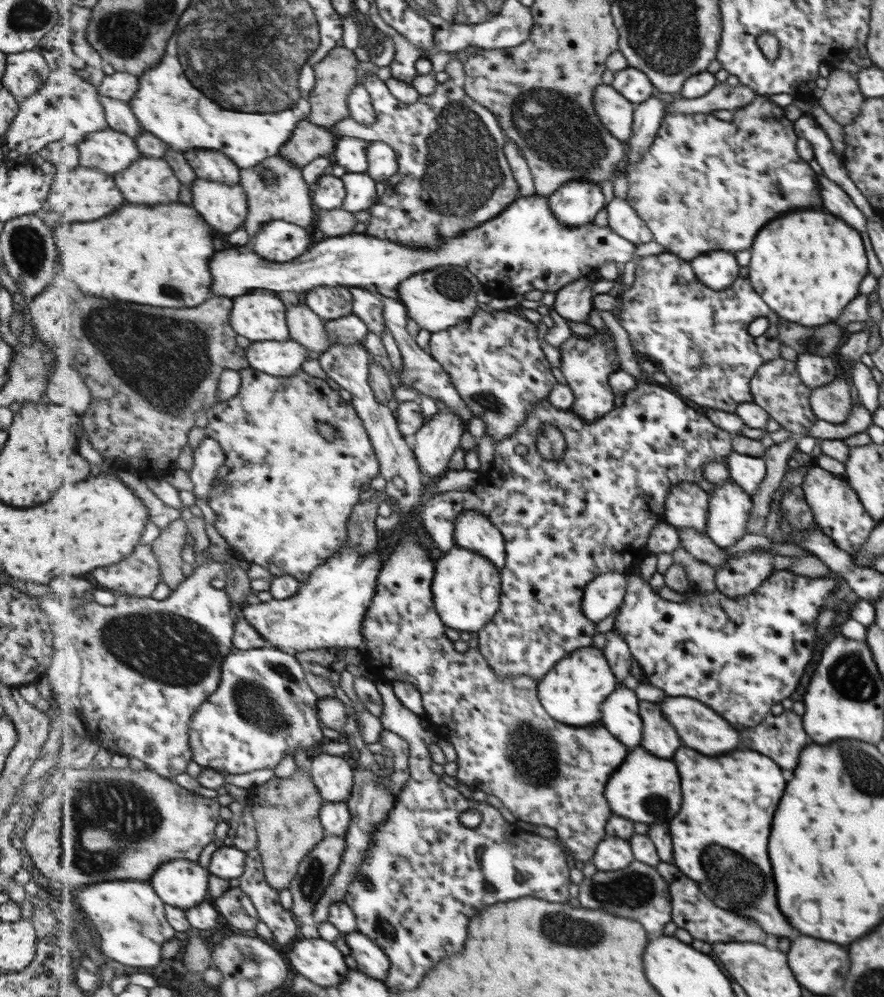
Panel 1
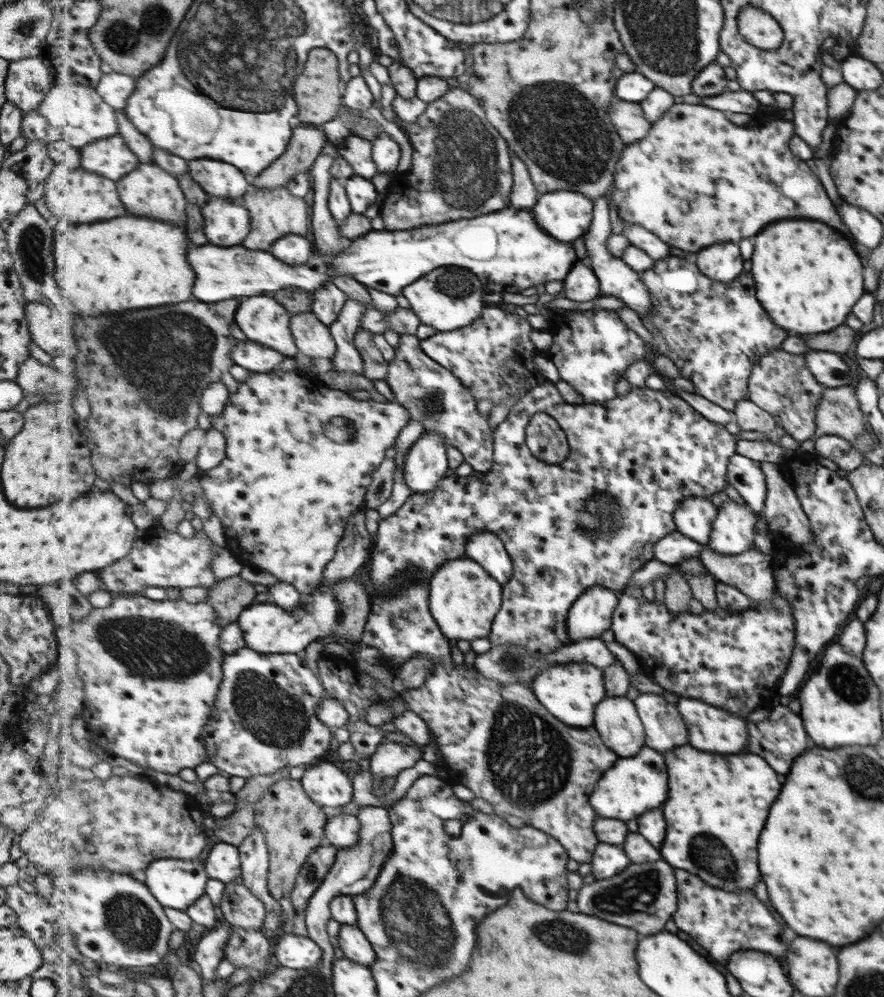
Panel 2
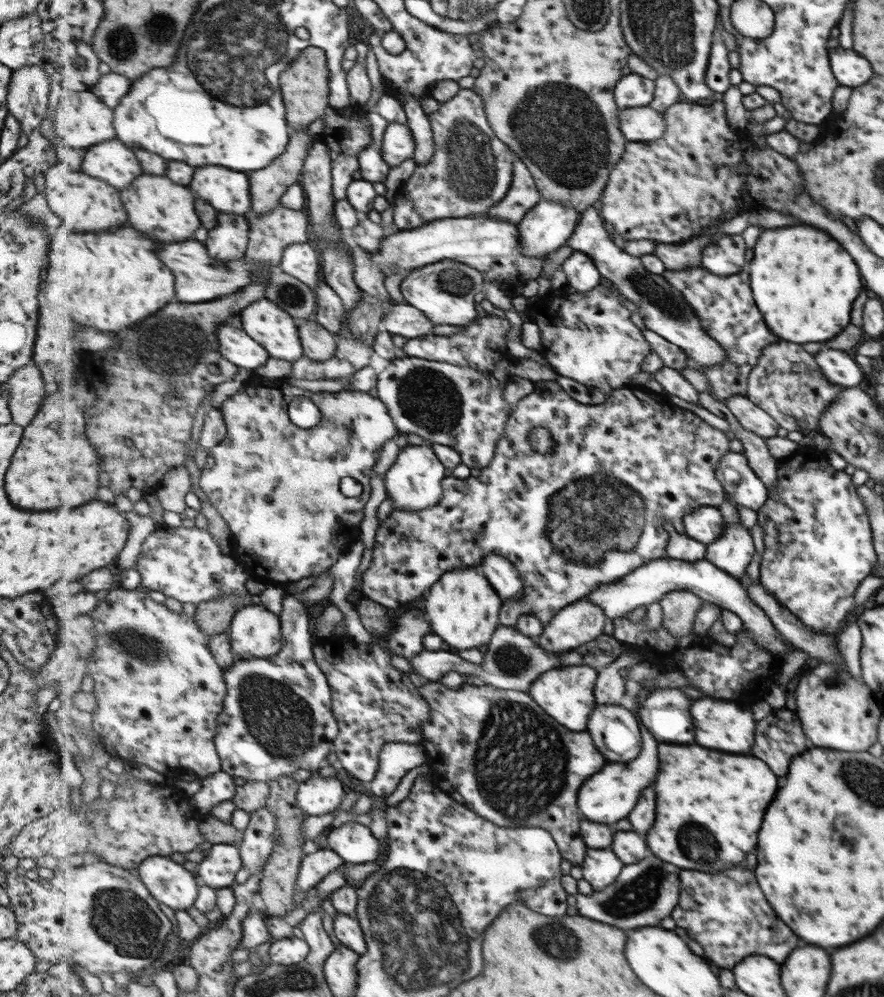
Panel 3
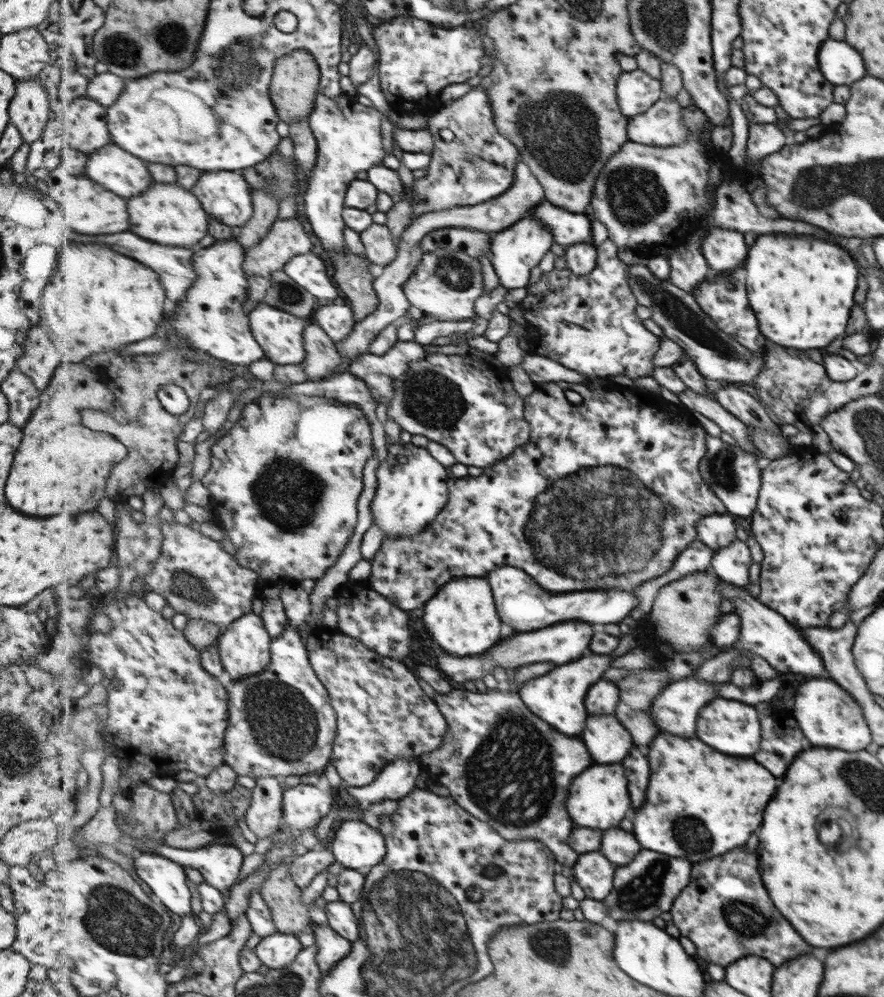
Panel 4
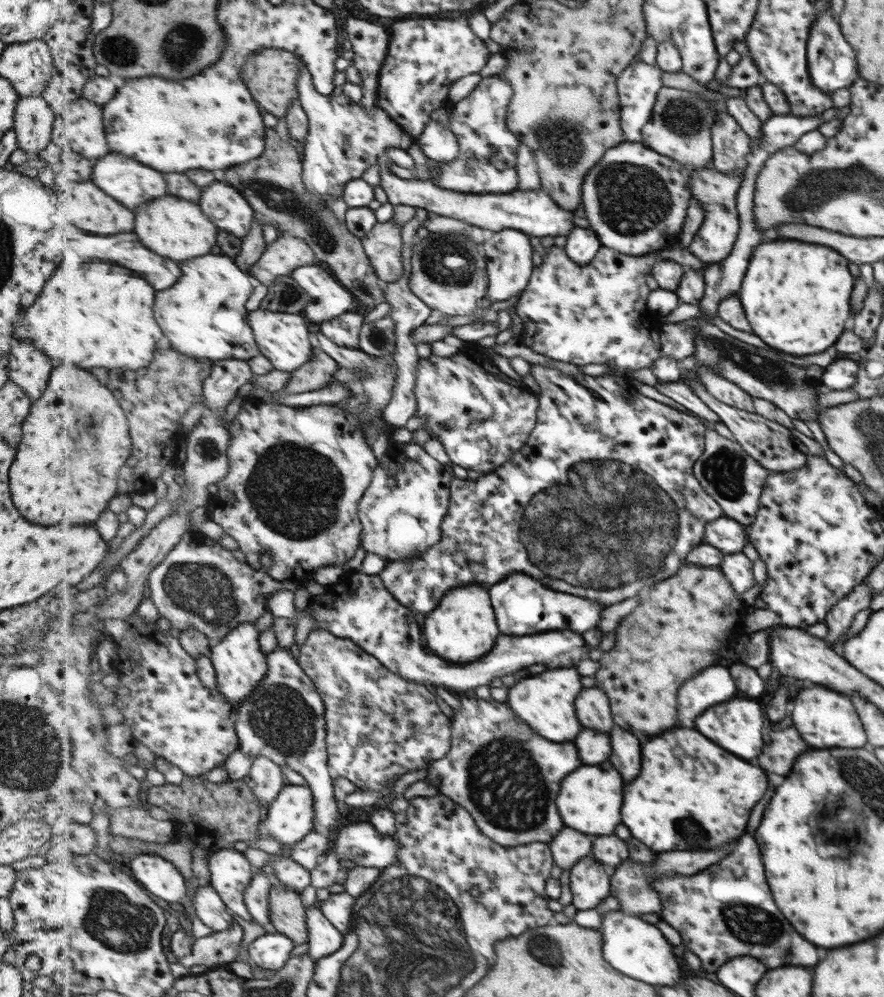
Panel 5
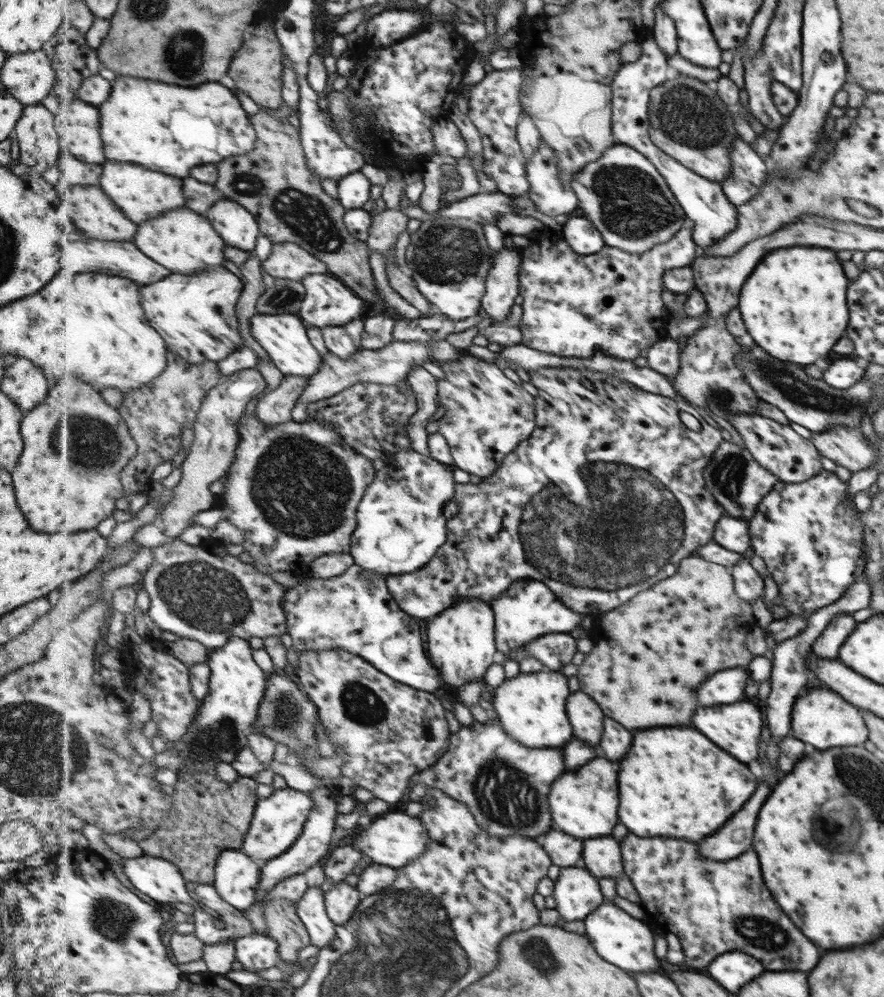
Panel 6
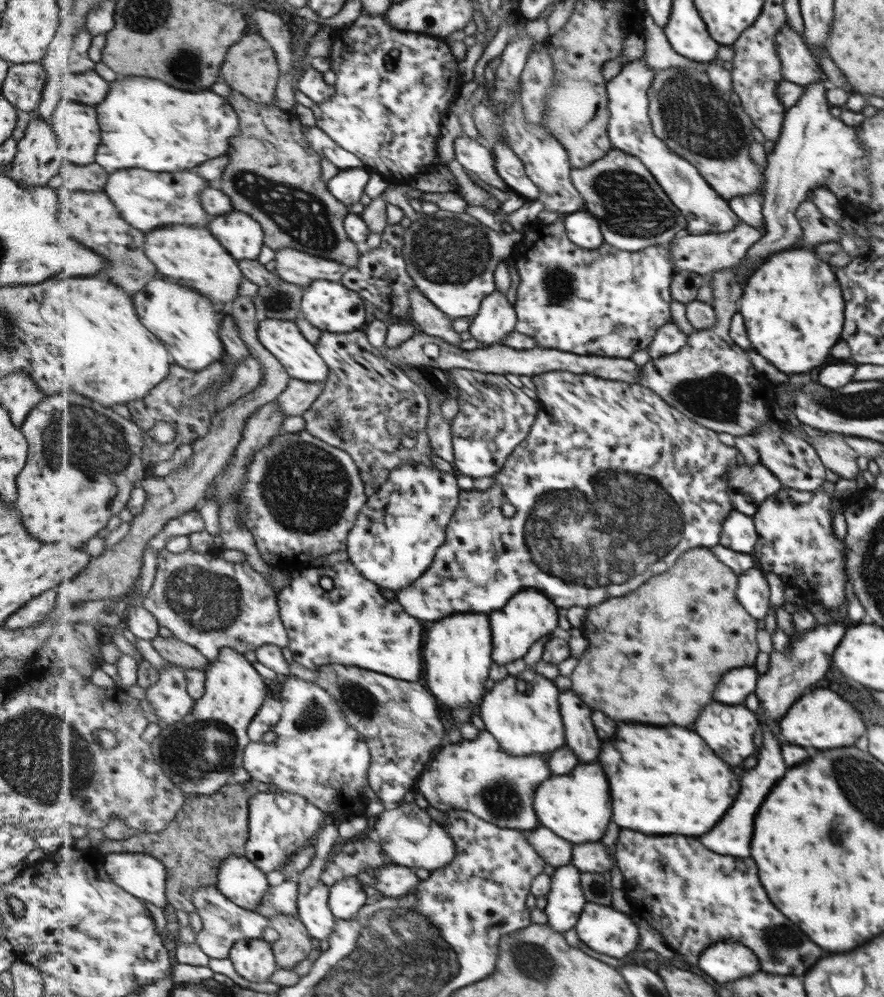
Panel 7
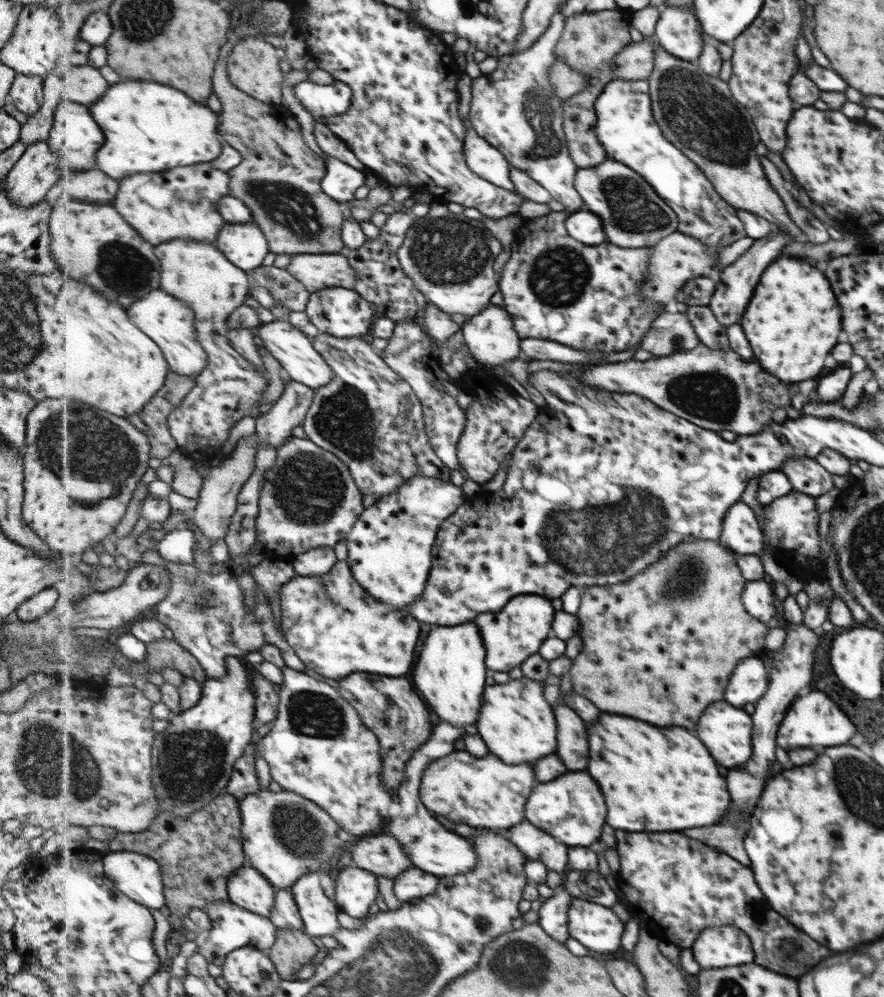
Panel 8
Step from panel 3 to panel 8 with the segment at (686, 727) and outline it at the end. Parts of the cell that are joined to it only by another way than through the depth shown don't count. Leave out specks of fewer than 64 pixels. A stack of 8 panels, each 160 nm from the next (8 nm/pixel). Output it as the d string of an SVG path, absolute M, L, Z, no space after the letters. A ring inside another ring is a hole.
M761 656L745 658L739 662L729 678L725 689L725 702L733 706L742 706L760 698L767 688L767 673L761 663Z

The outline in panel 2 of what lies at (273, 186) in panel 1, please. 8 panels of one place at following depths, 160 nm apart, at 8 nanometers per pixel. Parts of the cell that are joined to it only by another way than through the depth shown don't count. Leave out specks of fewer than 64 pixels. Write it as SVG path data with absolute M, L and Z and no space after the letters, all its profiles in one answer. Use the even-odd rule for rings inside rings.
M251 183L249 192L243 196L245 206L252 217L252 232L244 241L249 250L269 251L276 246L277 242L285 238L288 234L298 234L305 237L311 228L311 212L307 200L295 196L286 187L276 189L262 189Z

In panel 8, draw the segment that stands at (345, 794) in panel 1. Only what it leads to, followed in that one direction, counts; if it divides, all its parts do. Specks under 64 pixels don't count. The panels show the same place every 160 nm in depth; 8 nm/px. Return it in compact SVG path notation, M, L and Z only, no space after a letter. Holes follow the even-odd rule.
M264 789L243 799L240 803L242 818L244 819L243 845L248 864L261 871L279 889L291 888L304 874L313 871L329 871L333 864L335 852L342 843L337 838L338 823L324 807L318 805L293 791L269 792Z

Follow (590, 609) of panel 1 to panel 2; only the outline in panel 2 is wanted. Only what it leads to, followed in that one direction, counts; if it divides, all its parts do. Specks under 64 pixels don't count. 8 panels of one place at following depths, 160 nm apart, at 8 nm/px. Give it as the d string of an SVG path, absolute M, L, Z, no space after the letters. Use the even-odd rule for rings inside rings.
M595 585L576 600L568 616L568 629L572 642L600 638L605 630L611 629L615 609L620 604L619 595L620 593L611 591L609 587Z

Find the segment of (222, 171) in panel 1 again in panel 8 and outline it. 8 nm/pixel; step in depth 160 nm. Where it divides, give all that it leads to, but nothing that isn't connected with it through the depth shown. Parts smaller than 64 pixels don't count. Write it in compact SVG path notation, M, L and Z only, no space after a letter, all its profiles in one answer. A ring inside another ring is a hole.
M255 222L225 224L220 230L216 246L225 257L247 274L263 266L265 258L271 253L270 244L264 231Z

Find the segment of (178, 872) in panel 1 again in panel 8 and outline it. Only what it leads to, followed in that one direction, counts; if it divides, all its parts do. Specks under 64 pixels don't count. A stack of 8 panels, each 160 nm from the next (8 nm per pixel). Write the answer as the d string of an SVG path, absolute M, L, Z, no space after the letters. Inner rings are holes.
M109 852L104 856L104 870L119 890L149 908L163 908L163 878L157 860L141 852Z

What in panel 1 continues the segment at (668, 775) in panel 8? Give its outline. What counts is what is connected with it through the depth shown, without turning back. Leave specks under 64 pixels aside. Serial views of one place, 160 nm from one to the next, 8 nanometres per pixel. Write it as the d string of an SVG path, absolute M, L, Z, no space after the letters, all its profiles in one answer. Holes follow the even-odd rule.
M687 746L679 748L675 758L677 768L681 770L683 790L685 790L685 802L681 808L681 814L677 814L677 820L671 822L671 834L675 842L675 864L680 867L689 878L695 882L701 882L701 888L705 894L713 894L713 902L717 906L725 906L725 910L731 910L733 914L745 914L745 908L753 904L757 898L757 922L769 930L773 936L791 936L791 926L785 922L781 912L775 904L775 884L771 876L771 866L767 860L767 836L773 812L777 808L777 802L781 798L781 792L785 788L785 780L781 778L781 770L775 762L771 762L767 756L761 756L757 752L745 750L733 750L725 756L705 756L697 750L691 750Z

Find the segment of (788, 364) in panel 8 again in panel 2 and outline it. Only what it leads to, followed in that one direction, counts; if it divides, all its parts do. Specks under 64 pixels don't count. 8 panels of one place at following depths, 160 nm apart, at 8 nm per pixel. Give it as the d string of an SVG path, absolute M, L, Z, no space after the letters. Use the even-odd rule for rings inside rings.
M785 220L765 226L751 240L751 270L747 271L753 280L757 278L757 298L769 310L769 318L783 330L797 334L829 332L843 324L851 306L863 296L859 255L833 228L811 220Z

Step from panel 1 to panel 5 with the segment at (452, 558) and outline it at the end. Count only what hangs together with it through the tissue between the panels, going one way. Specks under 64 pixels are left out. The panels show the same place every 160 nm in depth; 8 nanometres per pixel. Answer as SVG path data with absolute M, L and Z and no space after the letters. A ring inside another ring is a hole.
M467 585L449 591L440 605L427 614L425 634L435 655L451 662L469 664L487 656L502 634L490 589L483 585Z

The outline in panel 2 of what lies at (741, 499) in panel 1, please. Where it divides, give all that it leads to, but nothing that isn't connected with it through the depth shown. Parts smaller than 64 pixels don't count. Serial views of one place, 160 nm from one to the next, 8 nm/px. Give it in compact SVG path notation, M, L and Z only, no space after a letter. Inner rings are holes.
M728 499L718 510L709 545L726 557L745 553L752 548L753 524L755 516L745 502L737 504Z

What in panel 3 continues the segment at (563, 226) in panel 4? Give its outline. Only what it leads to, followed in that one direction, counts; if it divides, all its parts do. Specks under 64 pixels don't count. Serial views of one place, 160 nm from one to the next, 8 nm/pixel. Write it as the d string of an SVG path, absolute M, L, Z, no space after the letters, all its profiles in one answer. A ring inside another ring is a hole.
M589 207L582 212L582 219L579 221L578 228L567 245L574 251L583 252L591 257L596 262L597 269L601 272L602 277L606 277L617 284L624 298L638 307L646 328L680 346L695 366L713 369L725 362L724 346L721 346L721 343L708 333L707 327L701 322L697 311L689 305L683 292L677 287L673 287L673 284L669 283L669 280L662 275L649 272L640 257L631 256L631 254L627 254L625 250L619 248L609 238L604 217L599 214L597 208Z

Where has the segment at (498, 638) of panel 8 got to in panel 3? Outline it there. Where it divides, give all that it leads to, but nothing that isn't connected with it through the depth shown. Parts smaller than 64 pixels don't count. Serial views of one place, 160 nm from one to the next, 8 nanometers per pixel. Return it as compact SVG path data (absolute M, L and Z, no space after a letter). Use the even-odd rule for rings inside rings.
M497 553L483 558L479 569L492 582L503 602L523 594L524 579L518 568L506 557ZM671 557L651 561L648 565L634 570L613 584L600 586L587 597L587 600L602 606L605 614L611 620L615 620L633 612L639 606L647 606L653 602L659 603L667 593L674 590L693 591L708 603L730 610L741 619L742 626L750 632L750 635L771 655L781 657L782 662L787 654L793 651L793 646L779 636L765 613L757 604L750 601L737 578L727 574L706 558L697 562L687 562Z

